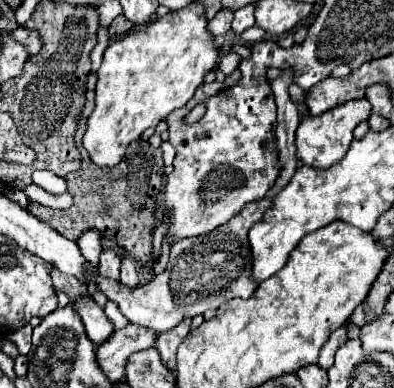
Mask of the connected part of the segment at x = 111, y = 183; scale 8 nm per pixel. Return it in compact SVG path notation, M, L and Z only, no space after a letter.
M86 100L80 116L80 122L74 135L76 146L82 154L82 166L80 170L66 176L68 190L74 194L74 204L70 210L52 210L38 204L30 206L30 212L46 222L50 228L58 230L64 238L76 240L84 230L92 228L98 230L104 238L112 240L124 252L140 262L142 266L154 264L154 248L152 248L152 230L156 224L156 202L158 194L162 190L162 176L164 176L164 162L162 162L162 150L150 146L146 140L132 142L128 146L126 158L114 166L114 168L102 168L94 166L86 154L86 148L82 146L82 140L86 131L87 119L92 113L95 102Z

